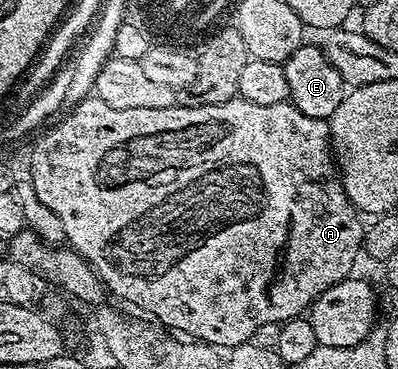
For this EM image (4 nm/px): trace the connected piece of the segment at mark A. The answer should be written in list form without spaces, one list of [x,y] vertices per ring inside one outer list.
[[[94,98],[82,100],[73,111],[66,113],[62,117],[64,120],[56,128],[49,129],[36,142],[35,149],[31,152],[31,176],[29,176],[29,182],[33,186],[37,198],[41,198],[41,202],[45,202],[45,206],[49,206],[49,210],[53,210],[53,214],[57,214],[57,218],[61,218],[61,230],[65,230],[67,235],[66,243],[74,252],[79,252],[81,258],[85,258],[85,262],[89,262],[89,266],[101,278],[104,289],[110,295],[112,292],[117,299],[124,300],[125,303],[132,304],[133,307],[140,308],[143,312],[148,312],[148,314],[143,314],[150,317],[152,321],[158,322],[164,329],[174,330],[192,341],[203,341],[206,344],[212,344],[219,350],[230,350],[241,343],[250,341],[251,335],[257,330],[257,326],[265,326],[265,322],[282,324],[285,320],[302,317],[310,309],[311,303],[321,294],[325,294],[325,290],[329,290],[329,286],[337,286],[337,282],[348,279],[354,273],[351,271],[355,268],[355,259],[361,256],[365,224],[364,221],[359,221],[361,219],[360,213],[351,205],[351,199],[343,193],[343,184],[339,180],[331,154],[329,143],[331,126],[328,121],[321,118],[309,118],[309,114],[301,114],[301,110],[297,110],[294,104],[290,102],[278,104],[277,106],[257,106],[257,102],[236,98],[220,104],[199,104],[194,107],[182,108],[182,106],[176,106],[162,108],[161,110],[113,110],[113,106],[105,106],[105,102]]]

